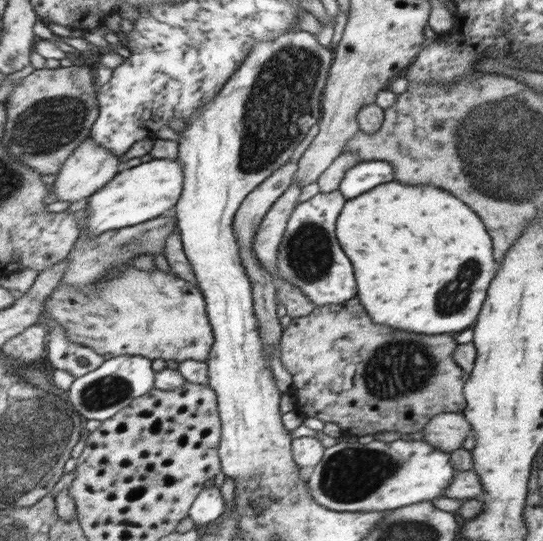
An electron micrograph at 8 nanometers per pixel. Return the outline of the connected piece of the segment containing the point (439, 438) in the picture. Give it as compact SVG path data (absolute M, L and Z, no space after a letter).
M443 412L424 424L422 441L440 452L449 453L462 446L466 435L472 434L470 427L461 412Z

